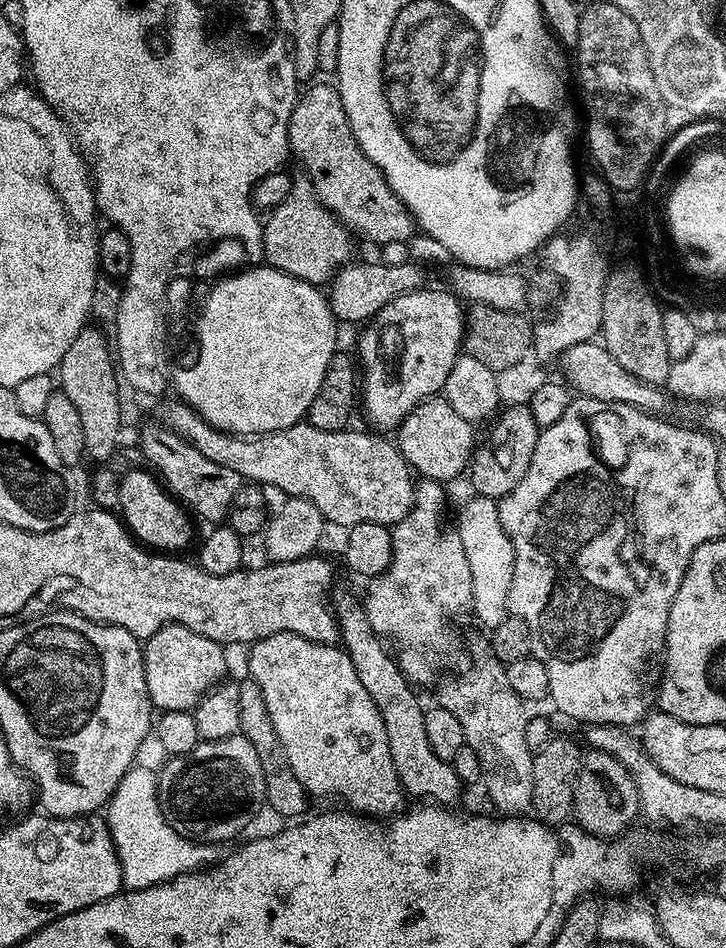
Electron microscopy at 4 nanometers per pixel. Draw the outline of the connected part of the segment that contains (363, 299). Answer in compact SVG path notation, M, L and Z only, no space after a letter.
M349 262L332 277L330 287L326 295L332 306L332 313L337 321L348 324L360 324L372 319L394 298L398 298L407 292L414 292L417 288L425 287L424 272L415 262L399 264L398 266L386 266L379 262L373 264L356 264Z

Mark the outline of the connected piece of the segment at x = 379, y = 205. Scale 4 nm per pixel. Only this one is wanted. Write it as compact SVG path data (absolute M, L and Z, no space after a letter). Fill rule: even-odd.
M329 83L330 85L315 84L311 85L313 88L305 96L303 93L297 99L294 110L290 114L288 146L291 155L297 156L301 166L308 171L306 179L312 185L312 189L316 191L320 203L326 205L349 232L355 234L359 239L361 236L362 239L369 240L373 246L379 246L386 242L411 241L413 239L412 232L417 231L412 213L390 190L382 170L378 170L378 166L374 166L374 162L370 162L370 158L366 158L362 154L362 150L350 130L350 122L346 118L346 110L342 106L339 87L333 86L331 83Z

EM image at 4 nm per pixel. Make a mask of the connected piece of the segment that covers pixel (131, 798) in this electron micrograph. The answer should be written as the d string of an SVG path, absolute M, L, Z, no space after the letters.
M140 767L129 768L106 805L108 829L120 859L122 884L128 890L164 884L183 872L211 866L218 859L217 845L197 844L195 840L188 840L174 830L170 822L166 822L156 793L157 773Z

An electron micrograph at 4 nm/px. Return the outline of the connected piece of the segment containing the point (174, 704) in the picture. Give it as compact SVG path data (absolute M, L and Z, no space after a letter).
M181 624L162 626L154 635L143 641L144 673L146 674L146 690L152 700L153 709L160 712L192 712L202 697L225 679L224 671L228 668L228 656L225 645L214 642L202 634L194 634Z

